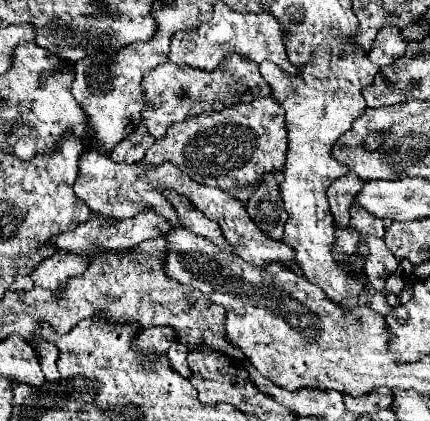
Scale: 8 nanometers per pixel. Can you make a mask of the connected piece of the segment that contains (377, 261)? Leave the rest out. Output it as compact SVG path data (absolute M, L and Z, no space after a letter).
M366 236L364 242L368 246L364 272L366 272L368 280L376 290L385 288L386 278L398 268L398 260L388 252L386 244L380 238Z

